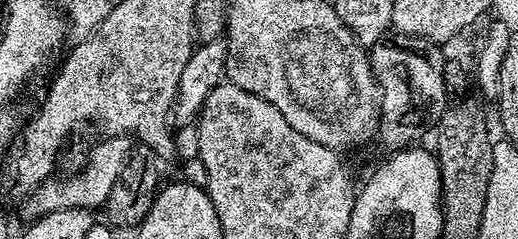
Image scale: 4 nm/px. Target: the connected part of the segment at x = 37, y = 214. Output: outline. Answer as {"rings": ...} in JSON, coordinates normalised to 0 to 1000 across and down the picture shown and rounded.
{"rings":[[[218,565],[197,586],[176,632],[176,669],[160,699],[154,732],[129,732],[124,749],[100,741],[75,770],[66,799],[58,803],[42,837],[44,900],[52,925],[77,916],[104,883],[124,883],[135,866],[166,866],[170,874],[197,870],[210,824],[210,791],[226,762],[226,741],[241,707],[245,665],[257,628],[257,598],[247,569]]]}

